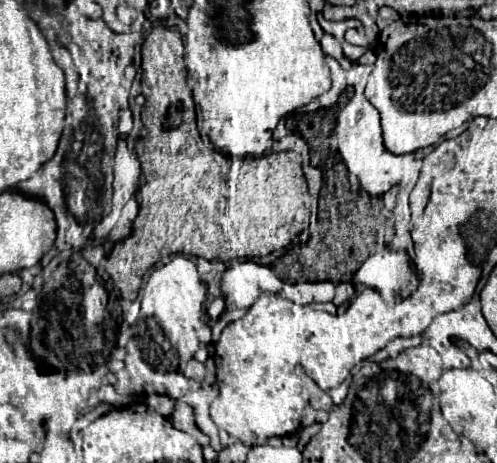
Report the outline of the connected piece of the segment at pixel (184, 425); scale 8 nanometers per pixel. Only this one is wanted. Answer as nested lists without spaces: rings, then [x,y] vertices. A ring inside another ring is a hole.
[[[176,402],[174,406],[174,412],[168,416],[168,420],[172,422],[172,426],[176,426],[178,430],[192,430],[192,434],[196,436],[196,440],[206,446],[208,444],[208,438],[198,432],[198,428],[194,426],[194,416],[192,416],[192,408],[188,404],[182,404],[182,402]]]

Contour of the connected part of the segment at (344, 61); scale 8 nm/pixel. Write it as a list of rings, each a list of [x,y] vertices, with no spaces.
[[[324,34],[324,36],[322,36],[322,40],[320,40],[320,46],[322,46],[324,54],[335,58],[343,69],[348,70],[352,67],[352,62],[344,56],[342,46],[340,46],[340,42],[338,42],[334,36]]]

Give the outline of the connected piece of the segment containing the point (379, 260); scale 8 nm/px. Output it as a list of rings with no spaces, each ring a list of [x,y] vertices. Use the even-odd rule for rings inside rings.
[[[390,248],[370,252],[368,258],[360,264],[360,268],[352,274],[352,282],[356,286],[376,290],[384,300],[400,296],[400,288],[402,298],[406,298],[418,286],[418,278],[408,262],[408,256]]]

